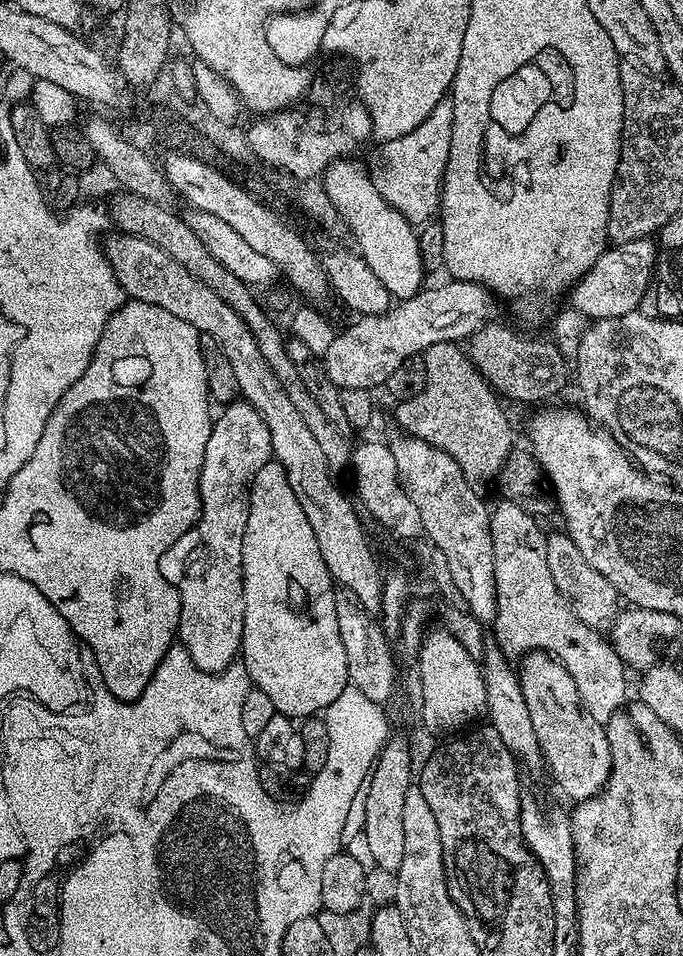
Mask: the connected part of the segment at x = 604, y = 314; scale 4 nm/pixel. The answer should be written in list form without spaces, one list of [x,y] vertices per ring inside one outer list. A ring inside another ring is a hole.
[[[651,239],[633,244],[612,244],[604,249],[598,262],[570,289],[571,307],[589,321],[613,320],[637,311],[645,303],[658,263],[658,248]]]

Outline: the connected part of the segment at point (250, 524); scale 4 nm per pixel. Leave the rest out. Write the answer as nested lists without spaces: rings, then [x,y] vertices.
[[[275,458],[269,460],[262,470],[253,478],[248,494],[248,517],[246,518],[246,534],[242,538],[242,566],[244,567],[244,601],[246,610],[244,611],[244,633],[240,650],[242,653],[242,663],[248,672],[248,677],[252,680],[254,687],[262,690],[270,702],[274,702],[277,713],[281,716],[293,718],[312,718],[323,713],[325,708],[342,694],[342,690],[349,687],[348,671],[346,670],[346,650],[342,650],[342,638],[338,634],[338,614],[336,613],[336,594],[332,575],[328,573],[326,562],[322,562],[322,554],[318,550],[318,538],[314,538],[314,530],[310,526],[310,521],[306,519],[306,513],[302,506],[298,506],[298,498],[294,498],[294,490],[290,490],[290,482],[280,463]]]

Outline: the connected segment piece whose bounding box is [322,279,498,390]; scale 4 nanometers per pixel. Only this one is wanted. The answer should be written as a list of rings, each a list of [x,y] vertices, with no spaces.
[[[449,279],[448,284],[440,284],[437,288],[421,287],[419,292],[415,292],[410,298],[393,303],[387,312],[380,316],[360,316],[357,324],[349,326],[345,332],[337,331],[322,357],[322,365],[328,372],[330,380],[339,389],[360,387],[371,390],[387,385],[390,374],[402,366],[412,356],[420,356],[430,346],[438,342],[467,341],[479,328],[493,323],[496,312],[497,297],[480,284],[475,284],[469,280]]]

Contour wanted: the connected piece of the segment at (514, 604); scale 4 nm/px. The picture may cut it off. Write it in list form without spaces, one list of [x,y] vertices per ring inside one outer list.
[[[501,499],[497,508],[493,507],[488,514],[490,522],[490,538],[496,551],[494,562],[494,578],[496,579],[496,619],[492,621],[491,631],[496,631],[495,647],[509,658],[520,658],[529,652],[547,652],[555,656],[562,666],[574,678],[574,686],[578,686],[578,694],[588,711],[600,724],[607,725],[608,719],[620,708],[624,707],[628,692],[628,680],[624,677],[626,665],[618,658],[607,639],[600,638],[601,633],[587,628],[570,610],[570,606],[556,592],[554,578],[550,578],[550,569],[546,567],[546,532],[540,529],[541,521],[537,517],[526,514],[514,506],[514,502]]]

